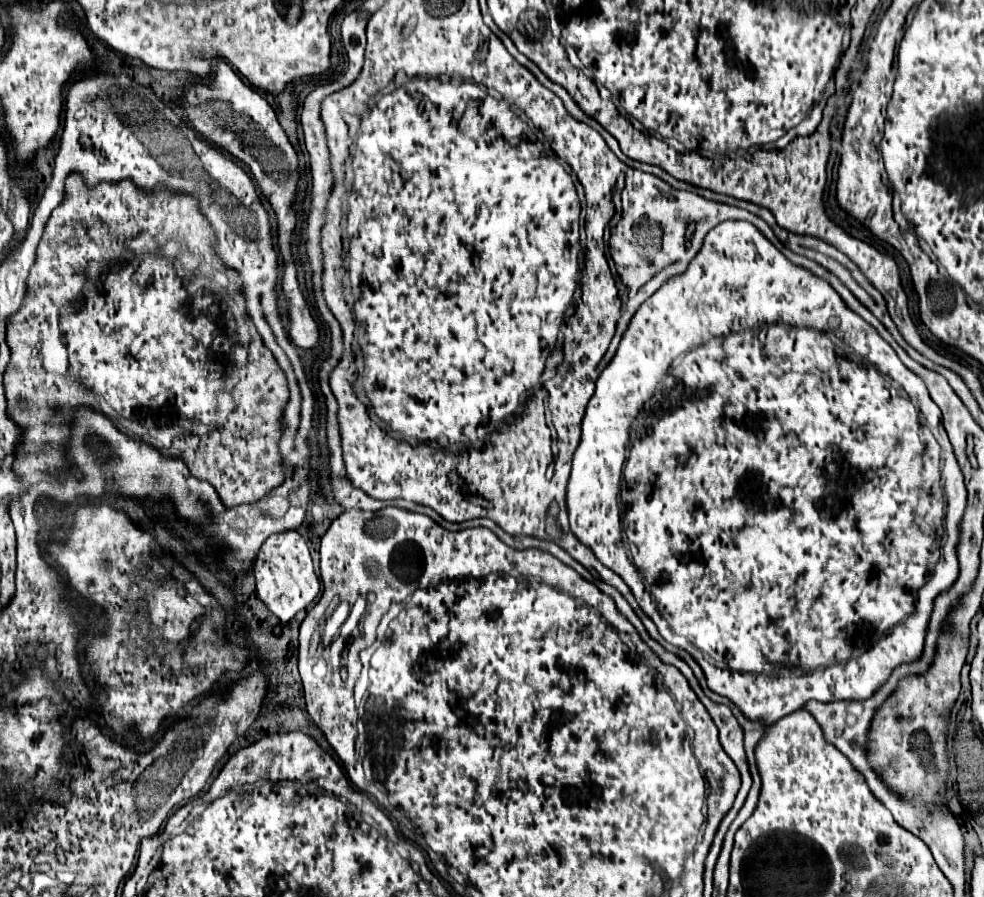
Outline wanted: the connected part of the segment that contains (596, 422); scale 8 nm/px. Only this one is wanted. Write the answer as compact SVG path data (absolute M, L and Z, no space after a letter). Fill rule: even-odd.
M726 220L714 226L710 234L706 234L702 250L692 258L686 272L666 280L664 286L656 290L638 308L638 312L630 320L628 330L624 332L616 356L596 380L596 392L586 408L586 416L582 422L582 438L574 452L572 474L568 480L566 506L570 516L570 530L584 546L594 550L596 558L606 568L616 572L628 584L640 608L644 610L644 614L650 616L650 620L656 624L658 632L666 642L674 646L678 646L678 638L690 642L688 652L704 670L708 688L712 692L730 698L748 720L760 722L762 726L770 726L782 716L804 708L810 700L866 700L882 684L886 684L896 666L900 666L902 662L916 662L922 656L926 626L930 622L934 598L950 590L950 586L954 586L954 582L958 580L960 566L956 548L960 538L962 514L966 510L964 478L954 458L952 446L948 438L944 438L944 434L946 432L942 428L942 414L930 398L922 378L918 378L918 374L902 366L892 346L880 334L874 334L874 330L870 330L870 324L850 310L842 299L838 298L838 292L830 288L824 278L818 278L816 274L810 274L810 270L800 270L800 266L792 264L770 240L764 238L764 234L754 224L742 220ZM764 322L786 322L790 326L758 326ZM830 334L834 334L840 340L844 338L844 342L858 350L868 362L864 358L858 360L854 358L854 354L848 354L842 346L836 346ZM888 376L894 382L898 382L908 396L904 396ZM930 430L934 434L942 434L942 472L940 446ZM866 628L870 630L870 644L866 648L868 652L864 650L866 640L862 640L862 632Z

